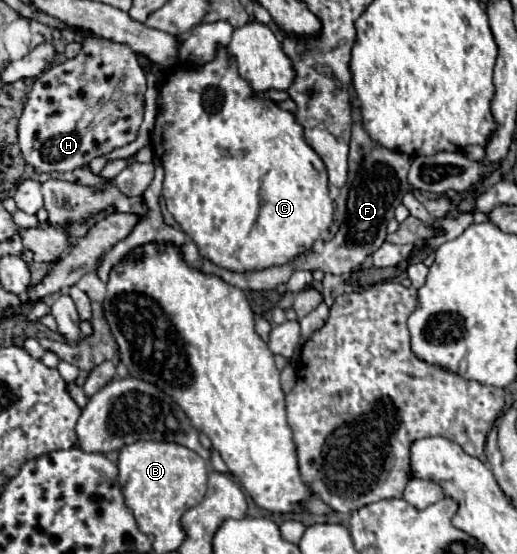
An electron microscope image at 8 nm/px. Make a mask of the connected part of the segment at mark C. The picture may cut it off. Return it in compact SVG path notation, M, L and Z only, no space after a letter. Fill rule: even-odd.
M219 47L217 57L203 65L203 67L177 67L171 71L167 81L161 85L159 91L159 105L161 111L157 113L155 129L151 135L151 145L155 155L161 159L165 169L165 181L163 181L163 197L167 201L167 211L173 215L173 219L181 225L181 229L191 237L191 241L199 247L199 253L213 263L229 269L229 271L261 271L275 265L285 265L289 259L305 253L311 249L311 245L321 237L325 229L329 229L333 221L333 205L327 189L327 169L323 167L323 161L303 139L303 127L295 123L295 117L289 111L279 109L273 101L261 101L253 97L253 91L245 79L239 77L235 61L227 59L227 53L223 47Z

